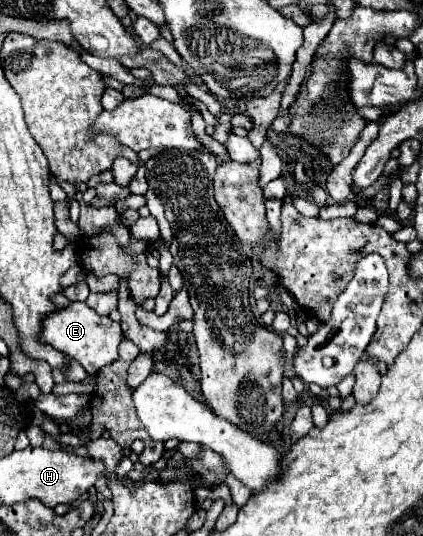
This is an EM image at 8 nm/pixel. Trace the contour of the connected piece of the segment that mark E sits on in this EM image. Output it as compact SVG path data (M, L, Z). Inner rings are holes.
M73 302L71 306L55 314L47 314L47 318L43 320L43 342L49 342L49 346L53 346L55 350L77 360L89 376L97 374L99 368L115 362L121 340L121 326L113 322L109 316L99 316L85 302Z

